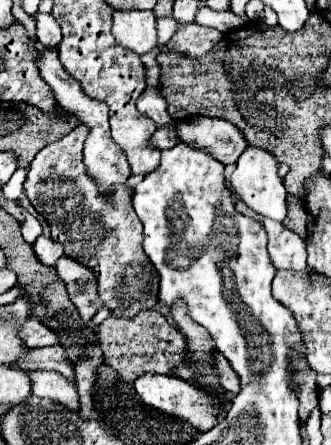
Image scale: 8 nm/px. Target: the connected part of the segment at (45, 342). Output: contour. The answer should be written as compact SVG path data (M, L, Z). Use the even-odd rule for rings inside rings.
M38 318L26 320L26 326L22 326L22 340L30 348L56 346L56 344L60 344L58 334L52 328L48 328L44 322L40 322Z

